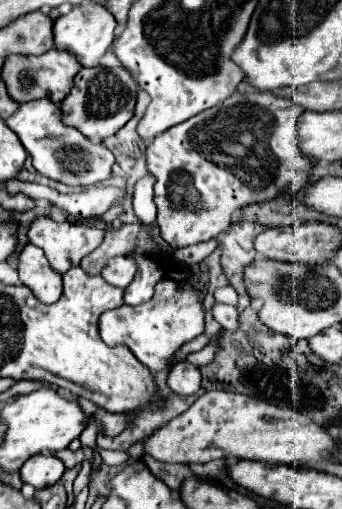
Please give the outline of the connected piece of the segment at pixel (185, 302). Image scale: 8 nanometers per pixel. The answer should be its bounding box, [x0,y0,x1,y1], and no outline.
[100,278,204,372]

